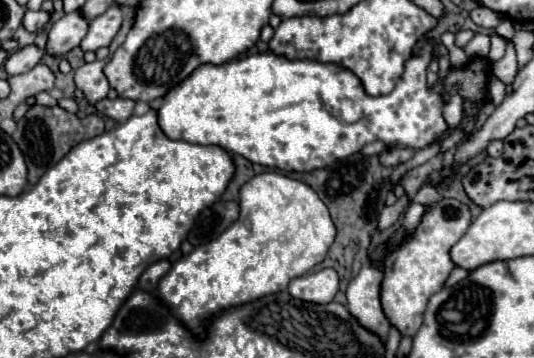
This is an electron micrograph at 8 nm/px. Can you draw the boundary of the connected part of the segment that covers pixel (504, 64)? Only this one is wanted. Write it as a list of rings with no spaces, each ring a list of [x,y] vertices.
[[[509,42],[507,44],[507,50],[505,50],[505,56],[493,64],[493,74],[505,84],[505,86],[511,86],[515,76],[517,76],[517,58],[515,58],[515,48],[513,44]]]

